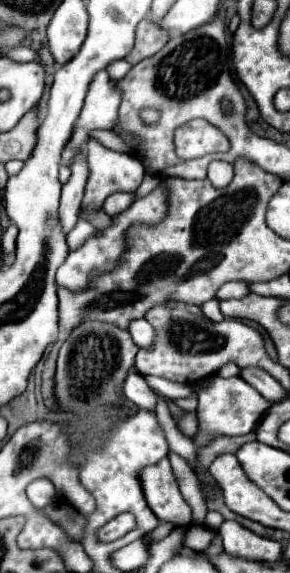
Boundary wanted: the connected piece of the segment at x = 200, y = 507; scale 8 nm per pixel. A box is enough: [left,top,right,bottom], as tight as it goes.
[168,453,208,523]

